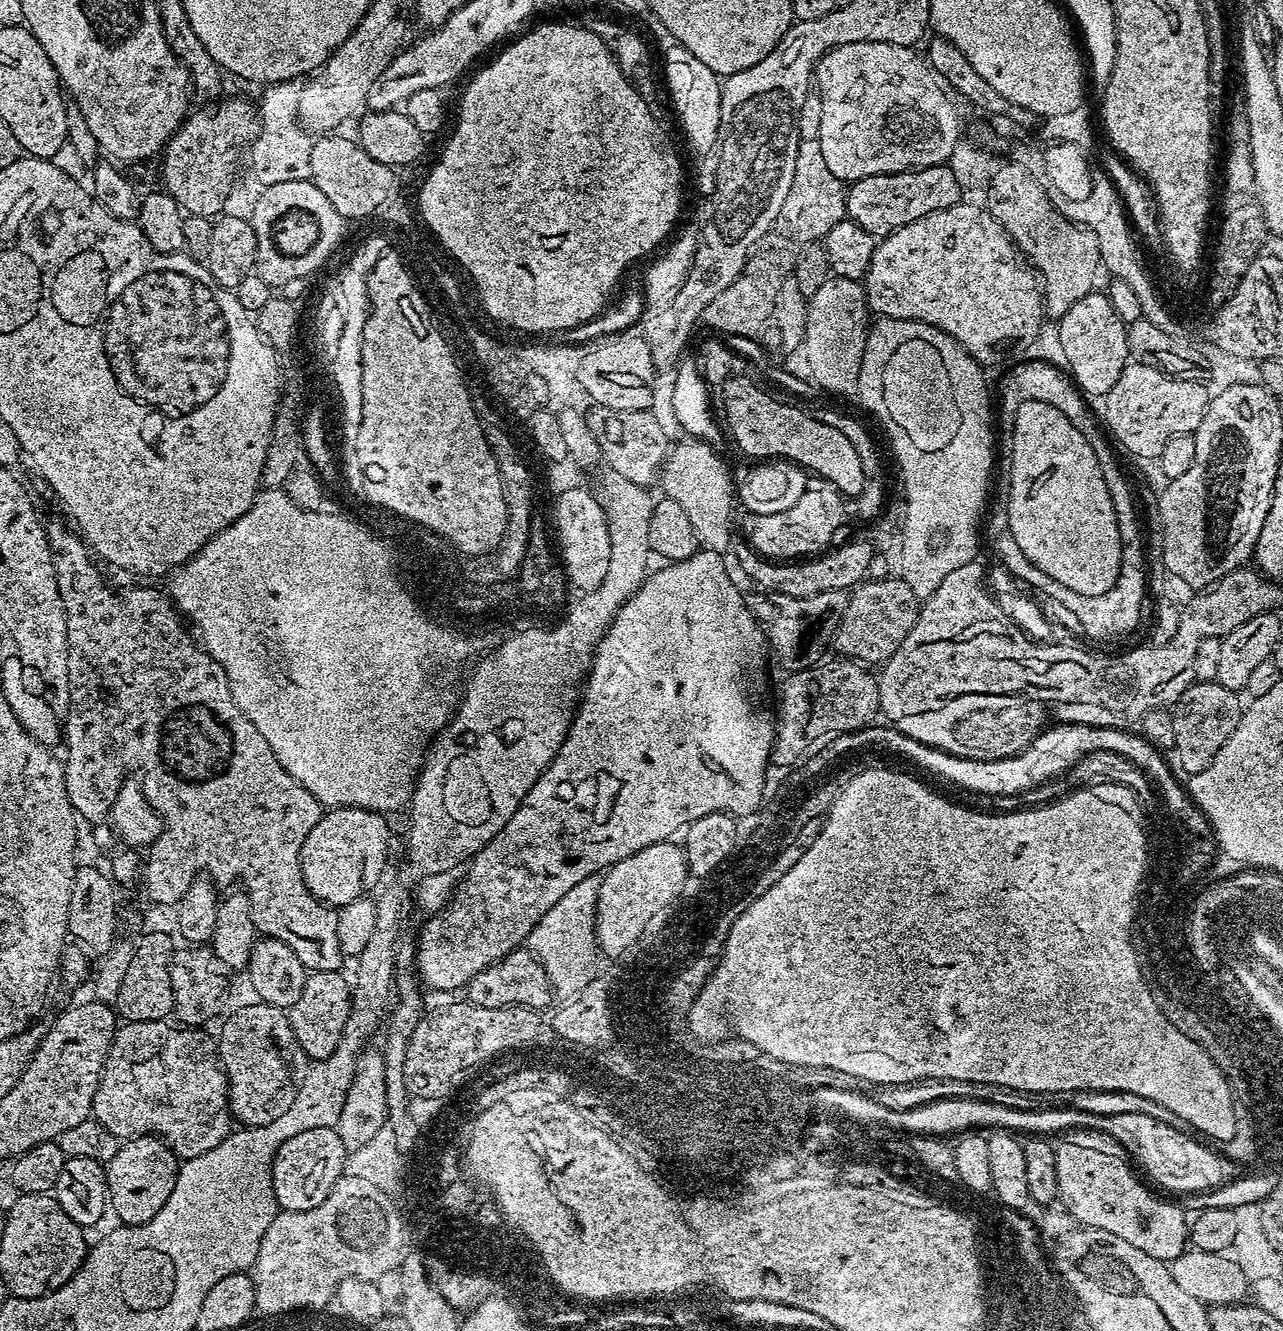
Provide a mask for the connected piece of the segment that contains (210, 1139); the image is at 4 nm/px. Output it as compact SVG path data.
M151 1020L150 1022L124 1022L117 1027L116 1038L112 1042L112 1049L108 1051L108 1057L104 1063L104 1072L100 1075L100 1085L92 1103L92 1116L110 1134L120 1137L121 1141L131 1140L134 1136L159 1136L165 1144L171 1148L174 1155L181 1161L190 1158L198 1158L198 1154L206 1154L206 1150L214 1150L220 1142L227 1138L228 1133L233 1131L234 1117L228 1103L228 1076L218 1059L218 1044L204 1033L204 1030L197 1030L192 1026L179 1026L175 1028L168 1020Z

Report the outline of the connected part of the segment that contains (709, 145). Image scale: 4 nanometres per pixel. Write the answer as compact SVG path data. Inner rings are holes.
M675 42L669 45L664 52L664 80L668 83L666 92L670 97L671 107L680 111L680 128L684 131L689 146L696 152L711 153L716 146L722 118L721 77L712 72L710 66L698 62L698 58L694 58L694 54L690 54L690 50L682 45Z

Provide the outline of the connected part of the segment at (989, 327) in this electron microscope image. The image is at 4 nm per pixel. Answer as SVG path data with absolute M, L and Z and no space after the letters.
M961 202L894 230L877 243L862 283L869 309L877 317L920 320L934 326L955 338L979 364L988 366L995 356L1006 355L1012 344L1029 341L1045 323L1046 313L1042 284L1031 263L1022 258L1000 221L980 208Z

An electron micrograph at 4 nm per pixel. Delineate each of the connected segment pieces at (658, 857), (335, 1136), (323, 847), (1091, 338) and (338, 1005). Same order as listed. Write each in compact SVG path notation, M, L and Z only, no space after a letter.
M665 842L646 846L638 850L638 854L630 854L630 858L622 858L615 868L609 868L600 876L600 922L598 924L598 934L604 940L607 948L617 948L625 942L635 940L636 932L644 928L644 920L649 920L652 912L657 912L659 908L664 908L672 896L679 896L681 883L685 882L684 866L685 849L676 842Z
M336 1128L302 1130L302 1134L294 1134L294 1138L286 1138L286 1142L282 1142L282 1146L272 1159L272 1185L277 1205L286 1212L305 1212L322 1206L330 1190L334 1190L338 1178L345 1175L349 1160L350 1153L344 1148L342 1138Z
M334 808L328 811L325 811L321 815L318 826L314 826L314 830L310 830L310 834L306 834L306 842L302 842L302 874L304 875L304 881L306 886L312 891L312 895L316 896L320 900L324 901L325 904L329 906L343 906L354 902L355 900L367 897L368 892L376 883L380 880L380 875L384 872L384 863L388 860L388 824L383 815L379 812L371 812L365 808Z
M1093 290L1078 298L1078 302L1074 302L1074 306L1070 306L1070 310L1059 317L1058 329L1063 353L1066 354L1066 368L1076 381L1077 388L1088 398L1107 396L1130 362L1128 325L1122 318L1118 318L1118 310L1114 310L1108 295L1103 291Z
M343 971L308 972L302 994L298 994L298 1002L287 1009L288 1020L309 1061L319 1062L330 1058L344 1036L346 1018L350 1018L352 1009L352 984L349 977L347 980L344 975Z

